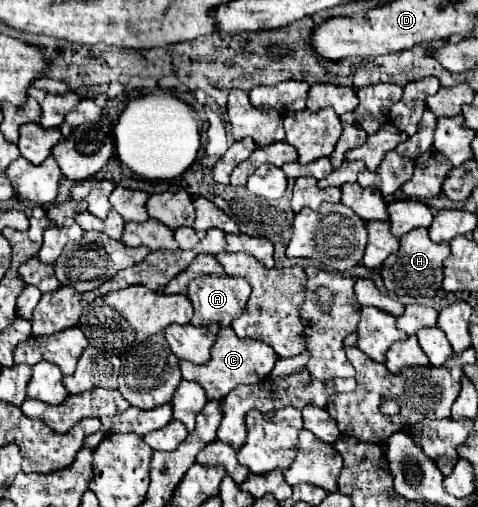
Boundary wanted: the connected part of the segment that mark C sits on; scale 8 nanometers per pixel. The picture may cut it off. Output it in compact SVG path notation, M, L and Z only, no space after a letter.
M221 329L213 345L209 363L195 365L189 361L179 361L179 367L181 367L181 375L185 381L195 381L205 389L207 399L223 399L231 389L239 385L255 385L263 381L271 373L275 361L277 361L277 355L267 343L239 339L233 329Z

